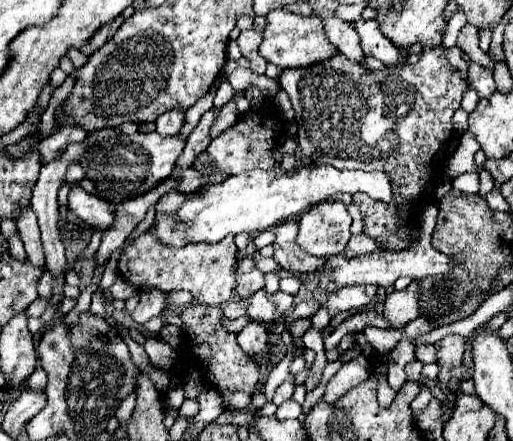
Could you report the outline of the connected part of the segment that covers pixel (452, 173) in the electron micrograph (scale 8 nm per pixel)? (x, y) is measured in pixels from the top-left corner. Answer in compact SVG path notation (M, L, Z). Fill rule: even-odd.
M463 132L461 136L461 142L459 142L459 148L455 150L455 154L449 158L447 166L445 166L445 174L449 178L455 178L463 172L475 172L475 162L473 162L473 156L475 152L479 150L481 146L475 142L475 136L471 132Z

